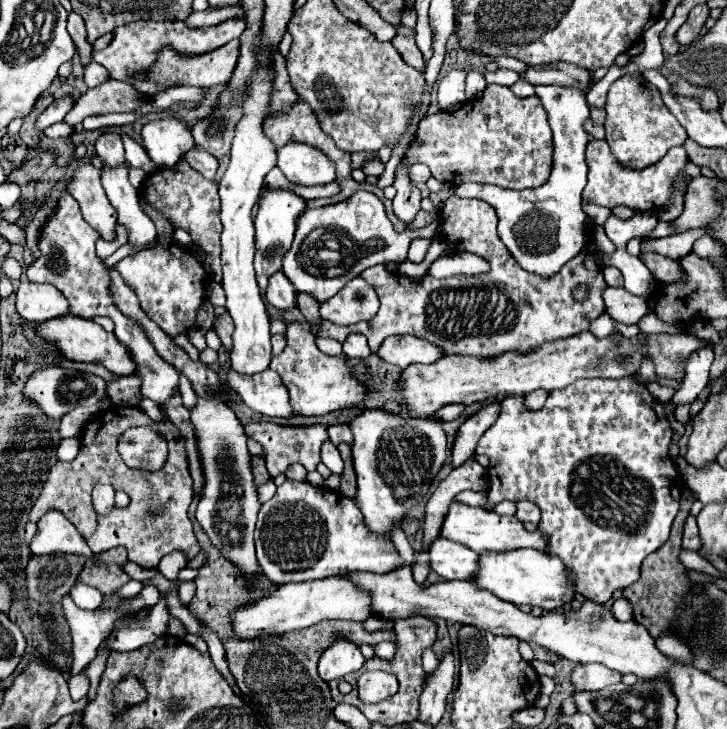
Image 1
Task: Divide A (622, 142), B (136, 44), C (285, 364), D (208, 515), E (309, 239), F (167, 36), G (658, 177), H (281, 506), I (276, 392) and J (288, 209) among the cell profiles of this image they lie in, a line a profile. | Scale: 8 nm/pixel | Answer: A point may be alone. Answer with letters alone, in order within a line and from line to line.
A
B F
C
D
E
G
H
I
J

